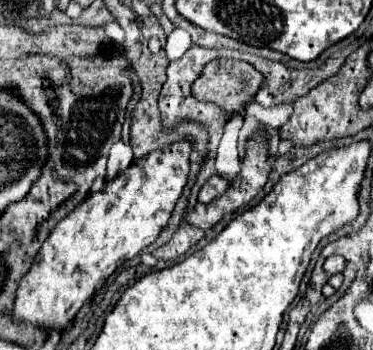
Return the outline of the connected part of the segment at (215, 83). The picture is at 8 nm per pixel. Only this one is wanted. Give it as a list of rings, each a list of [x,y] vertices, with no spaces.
[[[217,58],[211,60],[209,64],[205,64],[201,76],[193,82],[193,96],[197,100],[207,100],[207,102],[215,102],[217,106],[221,106],[229,116],[235,114],[237,110],[241,110],[251,96],[255,96],[255,92],[259,90],[263,82],[263,76],[247,62],[241,60],[225,60],[225,58]]]

